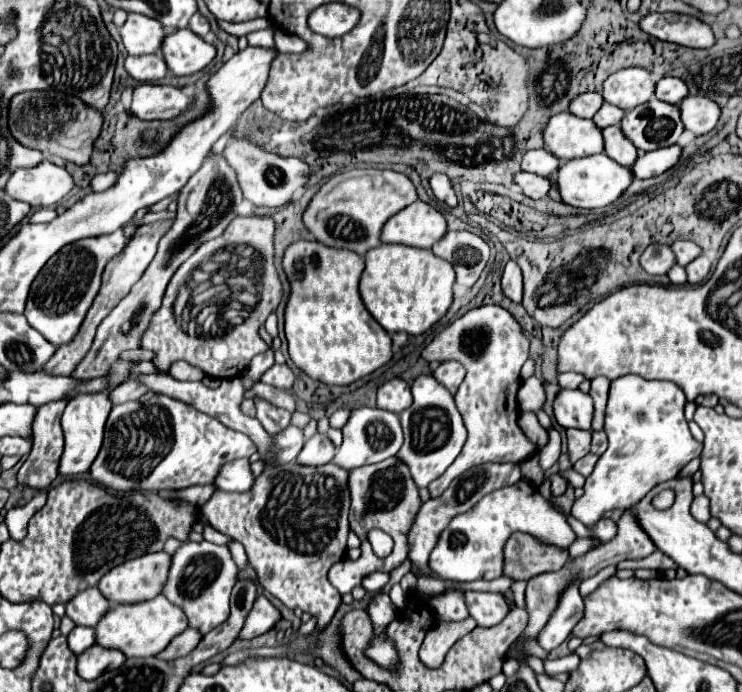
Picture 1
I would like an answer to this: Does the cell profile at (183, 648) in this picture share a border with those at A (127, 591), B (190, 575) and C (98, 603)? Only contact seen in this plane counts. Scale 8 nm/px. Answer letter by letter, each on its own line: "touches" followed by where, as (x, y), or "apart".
A: apart
B: touches (196, 630)
C: apart

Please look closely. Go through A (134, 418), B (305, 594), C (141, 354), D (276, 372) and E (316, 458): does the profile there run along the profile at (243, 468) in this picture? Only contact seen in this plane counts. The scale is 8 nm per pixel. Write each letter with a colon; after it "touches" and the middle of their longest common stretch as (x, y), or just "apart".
A: touches (224, 463)
B: touches (237, 491)
C: apart
D: apart
E: apart

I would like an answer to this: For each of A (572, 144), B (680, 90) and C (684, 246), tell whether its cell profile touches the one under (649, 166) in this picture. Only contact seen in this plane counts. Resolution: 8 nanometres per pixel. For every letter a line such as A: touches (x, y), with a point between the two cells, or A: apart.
A: apart
B: apart
C: apart

